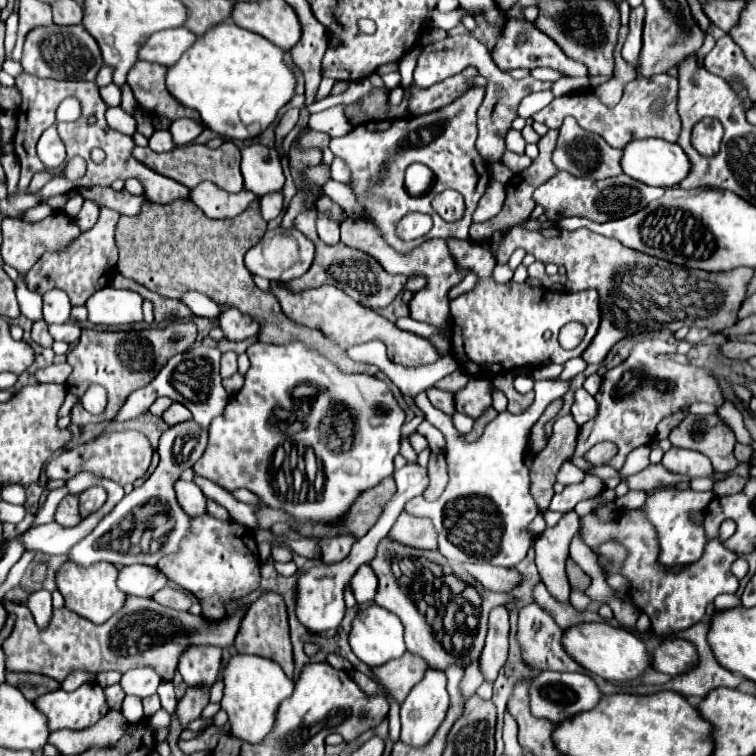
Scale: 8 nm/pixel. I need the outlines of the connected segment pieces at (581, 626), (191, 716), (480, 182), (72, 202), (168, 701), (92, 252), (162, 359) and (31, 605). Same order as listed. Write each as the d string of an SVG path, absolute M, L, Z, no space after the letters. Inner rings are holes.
M606 621L600 623L578 623L562 631L562 647L574 661L586 671L606 681L630 681L642 675L650 667L650 653L646 645L632 633L612 627Z
M188 687L186 695L178 701L178 717L182 721L182 727L186 727L190 721L198 719L202 709L208 705L210 689L202 687Z
M472 87L458 101L452 101L450 105L436 109L434 113L426 113L422 117L406 117L406 119L386 119L386 121L368 121L358 127L354 127L348 135L332 139L330 149L336 157L342 157L350 171L352 171L352 189L358 195L358 201L366 207L366 221L374 223L386 237L386 241L400 253L408 253L410 249L422 245L428 239L434 237L456 237L456 239L470 239L468 227L472 223L472 213L482 199L486 187L488 187L488 173L476 171L476 111L482 103L484 89ZM414 161L428 165L434 171L434 185L428 193L422 197L410 197L404 189L404 171ZM454 189L462 193L464 197L464 217L456 223L444 223L440 215L432 209L430 201L446 191ZM408 213L426 213L432 217L434 225L432 231L428 231L424 237L414 241L402 241L396 235L396 223L406 217Z
M74 195L72 199L68 199L68 203L66 203L66 207L62 211L66 215L70 215L70 217L76 217L78 211L80 211L80 207L82 207L82 203L84 203L84 197L82 195Z
M160 683L160 687L157 689L157 694L159 695L161 706L164 709L168 709L168 713L174 711L176 707L176 697L174 697L174 685L172 683Z
M100 209L98 223L82 233L76 241L70 243L68 249L62 253L44 253L40 261L28 271L28 289L34 293L46 293L48 289L62 289L68 293L72 305L84 305L90 293L106 287L112 277L116 275L116 261L118 261L118 251L114 243L114 229L118 223L120 213L114 209Z
M178 321L178 323L170 323L166 327L150 327L150 329L142 329L142 331L82 329L78 345L68 353L68 363L72 367L72 373L66 381L66 389L80 399L92 383L98 383L98 385L106 387L106 391L108 391L108 405L102 415L92 415L78 401L70 413L72 423L86 425L86 423L110 421L134 389L146 387L160 373L160 369L168 363L168 359L172 355L184 353L186 349L190 349L194 345L194 341L196 341L196 325L192 321L186 321L186 323ZM176 331L182 335L182 339L172 343L172 335Z
M34 591L32 595L28 595L26 599L26 607L32 611L38 627L46 627L50 623L50 617L52 617L52 595L50 591Z

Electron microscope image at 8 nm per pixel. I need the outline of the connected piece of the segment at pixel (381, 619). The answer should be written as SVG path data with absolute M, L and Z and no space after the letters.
M376 603L358 609L358 613L356 613L354 621L352 621L352 629L350 629L350 635L348 635L348 643L350 643L352 653L362 663L366 663L370 667L384 665L390 659L398 659L406 651L406 645L404 645L404 627L402 627L400 619L394 613L382 609Z

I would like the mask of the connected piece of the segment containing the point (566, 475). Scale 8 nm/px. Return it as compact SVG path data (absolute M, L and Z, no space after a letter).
M566 461L566 463L562 465L562 469L558 471L556 479L558 479L560 483L578 483L578 481L584 479L584 473L578 471L578 469L574 469L574 465L572 465L570 461Z

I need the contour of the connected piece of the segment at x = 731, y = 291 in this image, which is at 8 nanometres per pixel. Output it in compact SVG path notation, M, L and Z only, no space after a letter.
M516 225L516 227L510 227L510 229L506 229L505 231L496 231L489 239L490 249L498 259L498 263L506 263L508 259L510 259L510 255L518 249L518 247L524 247L528 253L532 253L538 261L542 261L542 263L556 263L558 267L564 267L566 269L566 277L568 277L568 281L566 281L566 289L568 291L584 291L584 289L596 289L598 293L600 293L600 309L602 309L602 323L600 323L600 329L598 329L598 333L596 333L596 337L594 337L594 341L590 343L590 347L584 351L584 361L586 363L594 363L594 365L600 365L604 359L606 359L606 355L608 355L608 351L620 341L620 339L624 339L624 337L630 337L630 335L638 335L638 333L648 333L648 331L658 331L658 329L670 329L672 333L676 331L676 329L680 329L680 327L702 327L702 329L708 329L708 331L712 331L712 333L720 333L720 331L724 331L724 329L728 329L728 327L732 327L736 321L738 321L738 311L740 311L740 305L742 305L742 301L746 299L746 289L748 289L748 283L752 281L752 277L754 277L754 269L732 269L732 271L726 271L726 273L706 273L706 271L698 271L698 269L686 269L686 267L680 267L680 265L674 265L674 263L668 263L668 261L662 261L662 259L656 259L656 257L650 257L650 255L646 255L646 253L640 253L640 251L634 251L634 249L628 249L628 247L624 247L624 245L620 245L616 239L608 239L608 237L602 237L602 235L598 235L598 233L592 233L592 231L588 231L588 229L578 229L578 231L562 231L562 229L556 229L556 227L552 227L552 229L536 229L536 231L524 231L520 225Z

